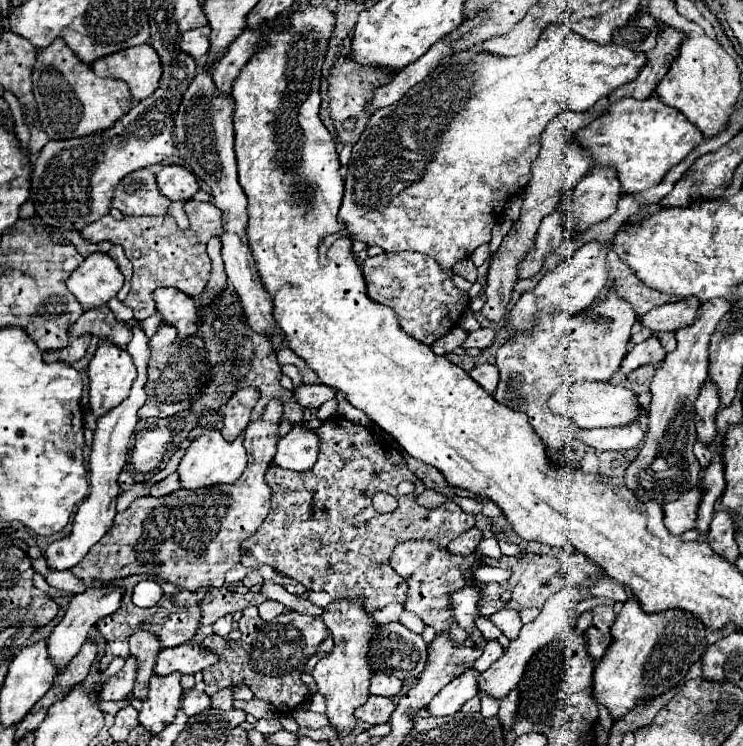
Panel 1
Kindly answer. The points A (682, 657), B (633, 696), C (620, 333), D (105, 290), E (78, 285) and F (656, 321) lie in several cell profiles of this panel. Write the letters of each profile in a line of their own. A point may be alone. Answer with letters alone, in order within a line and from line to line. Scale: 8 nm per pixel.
A B
C
D E
F

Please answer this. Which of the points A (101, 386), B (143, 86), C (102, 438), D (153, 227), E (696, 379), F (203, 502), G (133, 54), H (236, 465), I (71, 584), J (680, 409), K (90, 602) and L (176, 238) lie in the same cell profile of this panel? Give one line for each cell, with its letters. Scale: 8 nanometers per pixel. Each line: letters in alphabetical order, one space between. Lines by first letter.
A
B G
C
D L
E J
F
H
I
K

